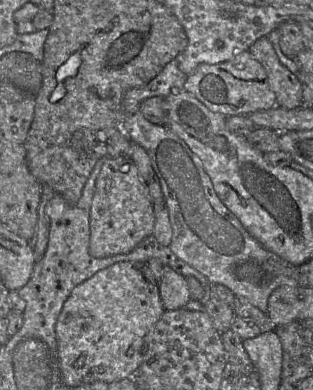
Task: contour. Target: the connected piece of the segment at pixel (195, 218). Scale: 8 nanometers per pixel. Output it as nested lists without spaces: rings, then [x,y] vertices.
[[[173,60],[146,86],[129,90],[121,103],[122,130],[131,142],[140,145],[149,156],[169,213],[173,232],[169,247],[172,252],[205,276],[210,283],[229,288],[236,296],[246,298],[252,305],[266,313],[272,291],[282,285],[295,286],[297,281],[284,275],[275,276],[262,283],[251,283],[237,278],[234,268],[240,263],[253,261],[263,266],[269,260],[283,259],[264,248],[223,204],[201,160],[185,141],[167,126],[153,124],[140,111],[141,103],[148,98],[166,98],[172,93],[182,91],[186,78],[187,75]]]

